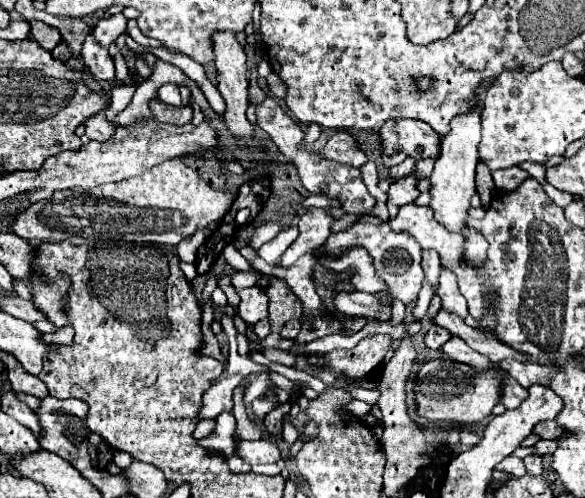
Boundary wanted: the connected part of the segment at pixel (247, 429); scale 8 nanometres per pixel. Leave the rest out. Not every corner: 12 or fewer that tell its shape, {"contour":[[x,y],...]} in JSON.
{"contour":[[247,381],[233,393],[233,415],[241,439],[255,441],[263,437],[243,403]]}

